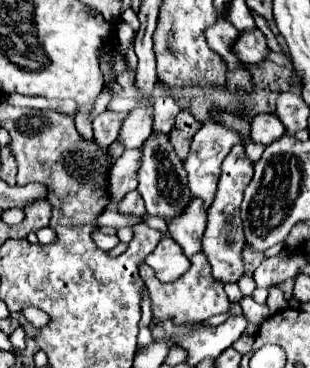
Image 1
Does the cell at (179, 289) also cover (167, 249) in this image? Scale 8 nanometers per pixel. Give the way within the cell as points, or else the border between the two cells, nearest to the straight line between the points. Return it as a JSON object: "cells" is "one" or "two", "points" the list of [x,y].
{"cells":"two","points":[[155,275],[163,283],[174,282],[174,280],[178,280],[180,276],[183,276],[190,269],[191,259]]}

